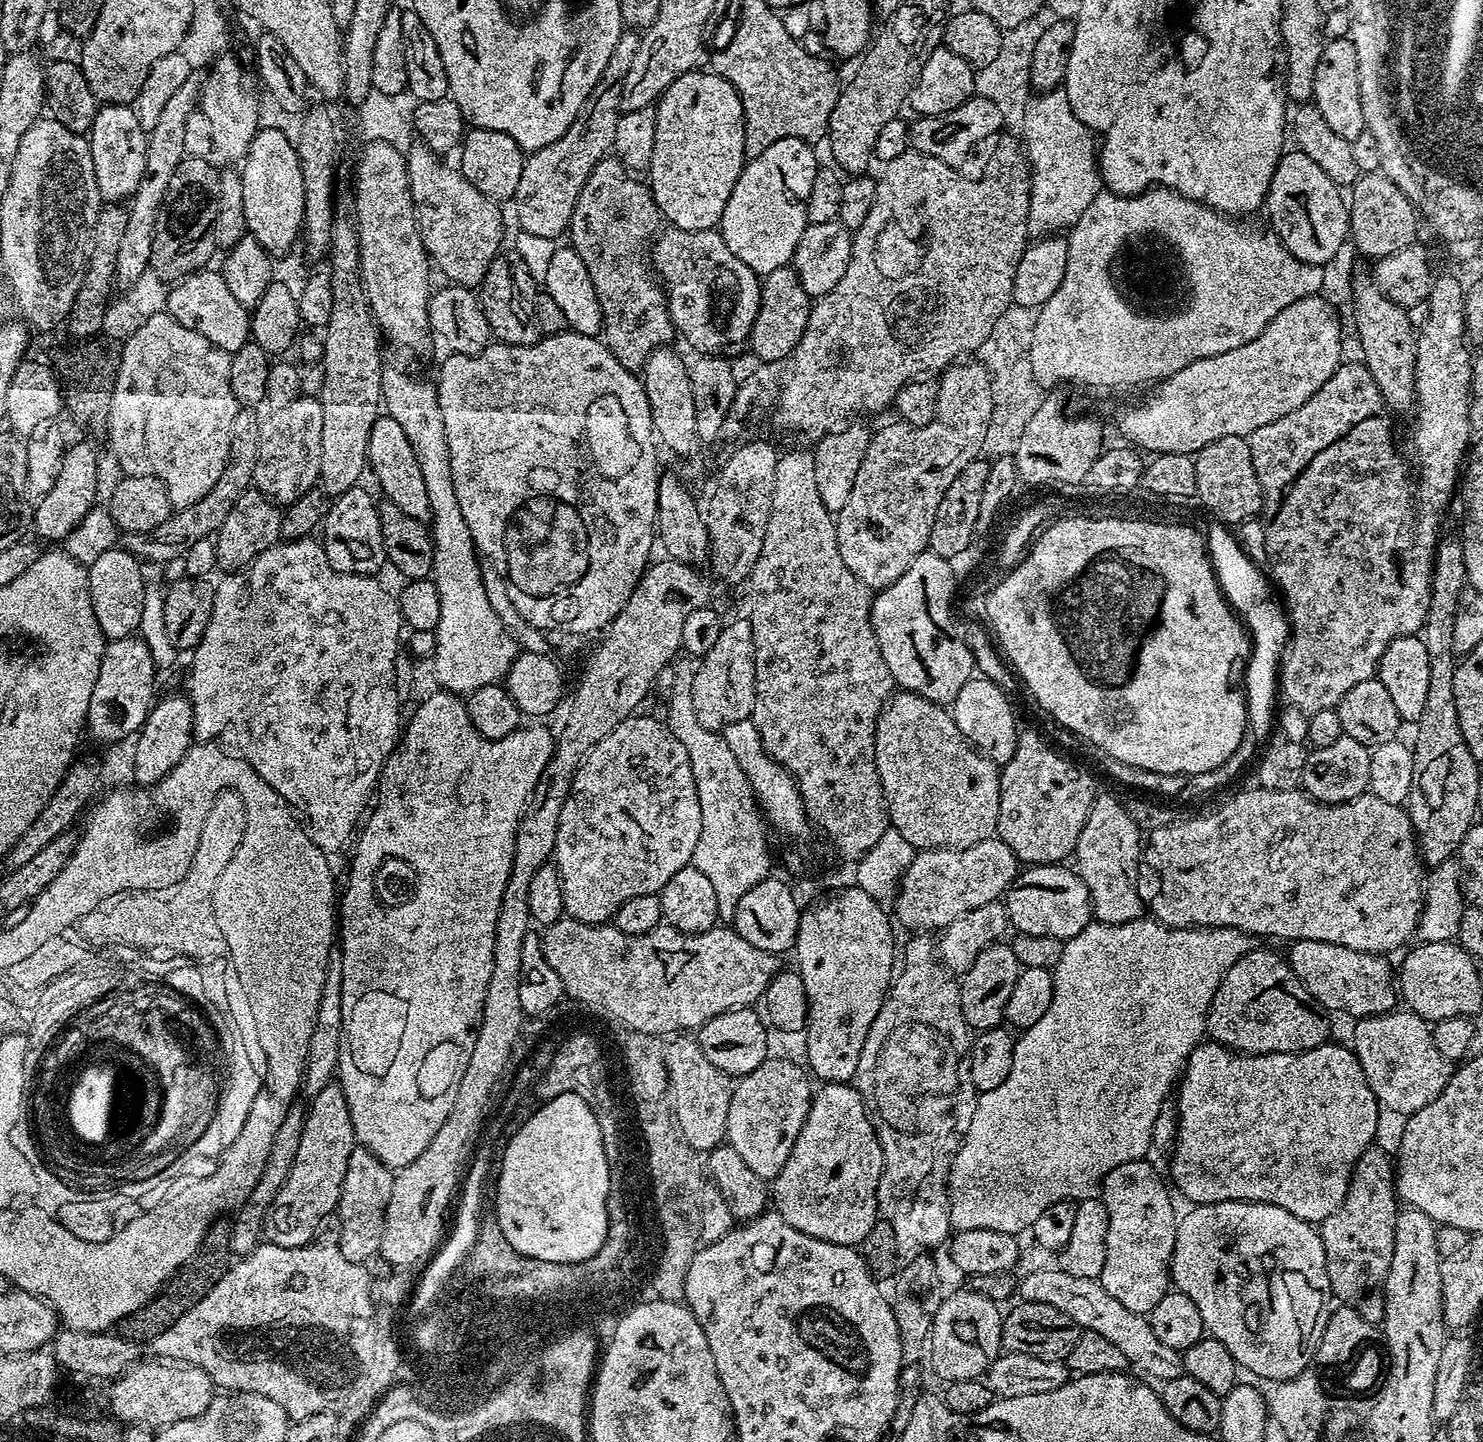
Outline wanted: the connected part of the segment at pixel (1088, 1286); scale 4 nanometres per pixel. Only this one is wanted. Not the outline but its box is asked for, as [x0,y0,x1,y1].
[1018,1266,1185,1382]

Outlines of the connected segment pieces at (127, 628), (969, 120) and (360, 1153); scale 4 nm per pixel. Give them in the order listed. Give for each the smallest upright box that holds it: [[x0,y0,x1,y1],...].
[[86,546,144,640],[908,94,1005,166],[338,1147,393,1265]]

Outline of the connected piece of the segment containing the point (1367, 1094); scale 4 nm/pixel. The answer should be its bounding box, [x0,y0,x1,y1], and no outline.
[1170,1042,1381,1226]

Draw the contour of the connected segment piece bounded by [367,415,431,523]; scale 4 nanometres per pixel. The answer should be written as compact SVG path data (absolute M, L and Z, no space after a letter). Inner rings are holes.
M392 416L377 417L371 428L371 434L368 435L367 456L369 471L373 472L385 495L384 498L416 521L429 523L431 512L429 499L426 497L425 482L422 480L421 467L417 464L416 455L410 446L409 439L402 431L402 426Z

